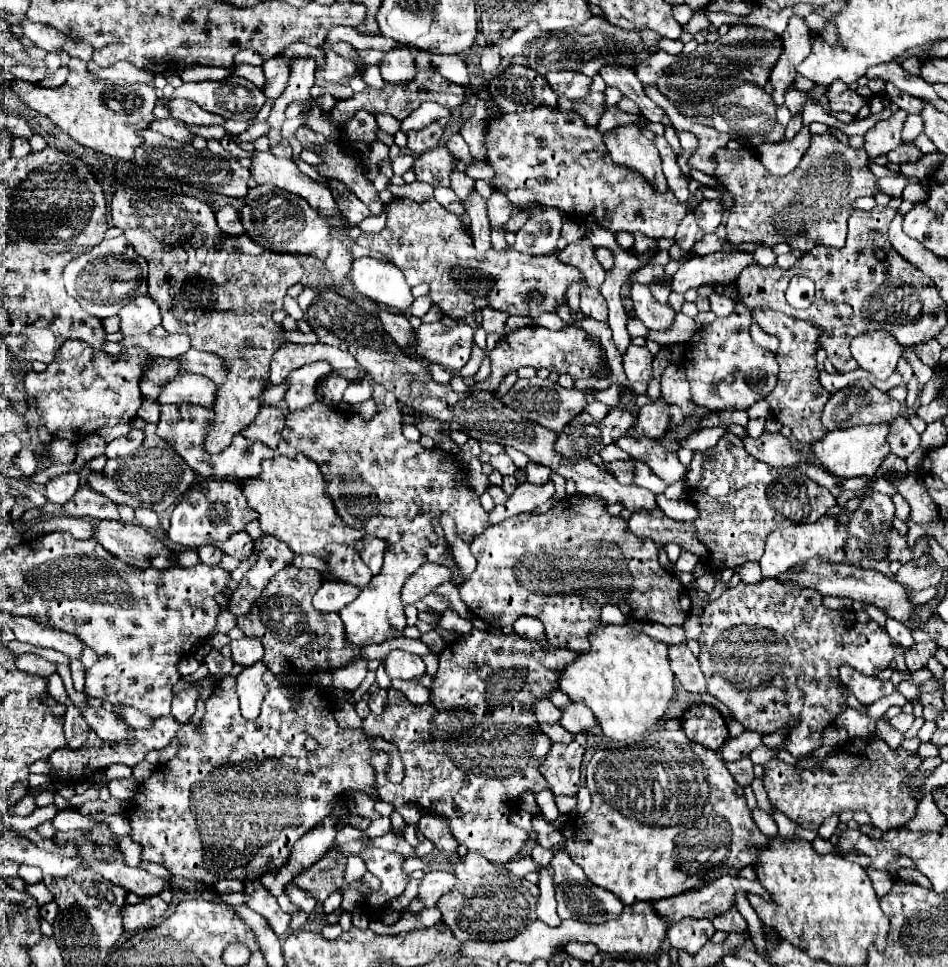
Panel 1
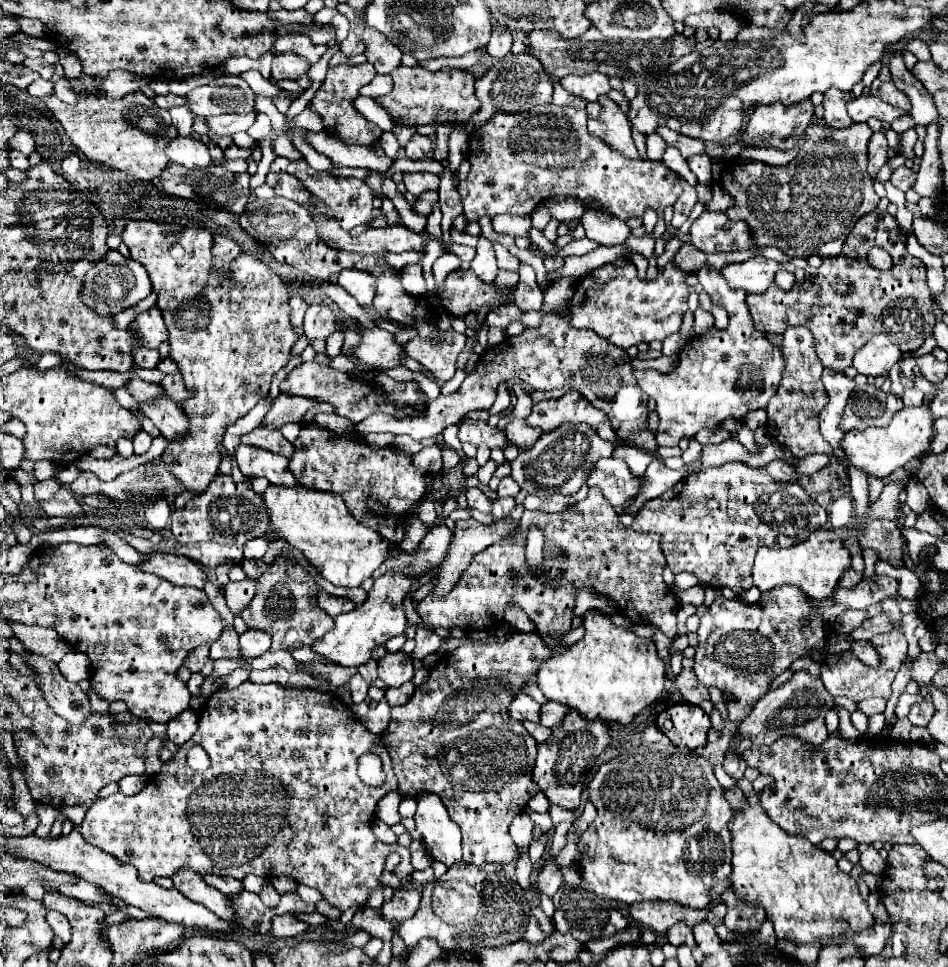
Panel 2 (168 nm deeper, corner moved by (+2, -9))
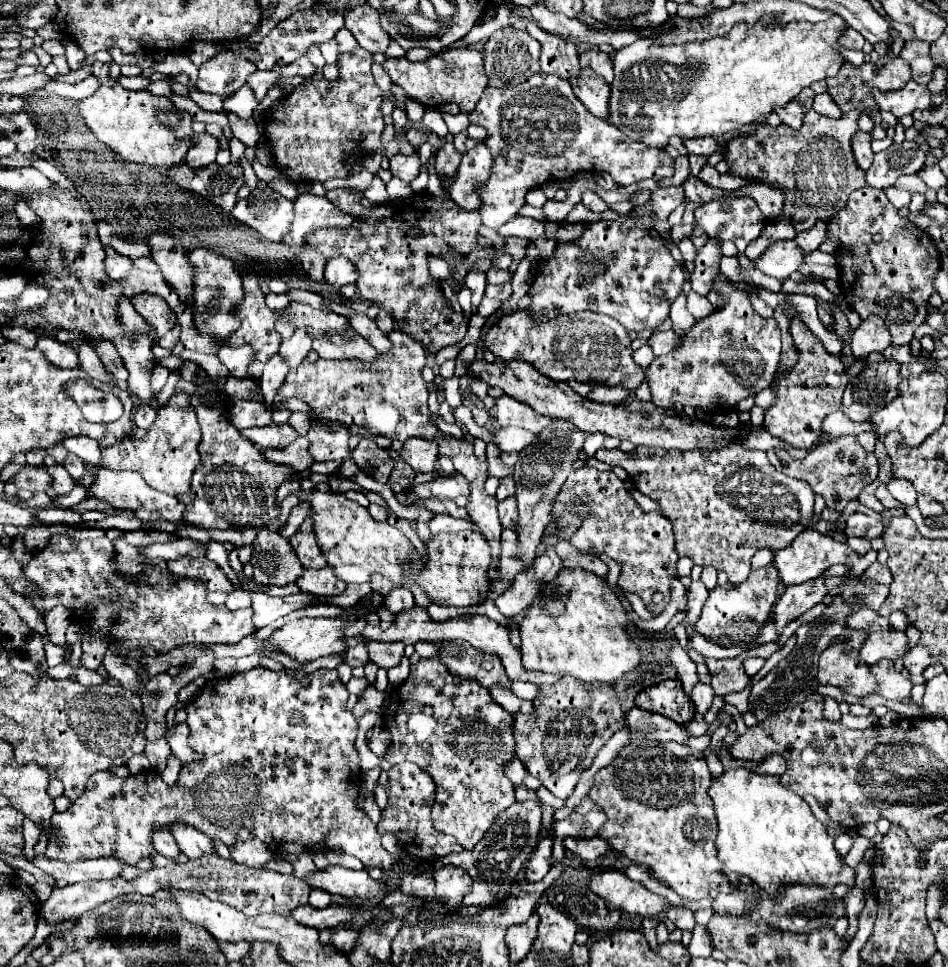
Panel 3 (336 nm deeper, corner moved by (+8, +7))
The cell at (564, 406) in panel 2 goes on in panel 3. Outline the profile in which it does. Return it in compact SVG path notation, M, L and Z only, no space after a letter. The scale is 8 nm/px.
M570 380L568 384L574 388L574 392L590 396L590 400L598 400L602 404L620 404L622 400L626 400L626 396L630 396L630 392L626 392L624 388L606 388L602 384L582 384L576 380Z

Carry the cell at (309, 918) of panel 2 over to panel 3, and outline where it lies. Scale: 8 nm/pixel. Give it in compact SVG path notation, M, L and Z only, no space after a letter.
M318 888L310 890L310 906L314 906L314 908L326 908L330 904L330 900L332 900L332 896L328 892L322 892Z

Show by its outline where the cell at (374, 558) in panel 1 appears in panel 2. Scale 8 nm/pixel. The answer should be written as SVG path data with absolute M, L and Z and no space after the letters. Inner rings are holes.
M442 524L442 526L434 526L424 540L418 544L418 548L410 554L406 550L400 552L400 556L396 556L396 560L386 560L382 565L374 571L372 578L376 580L378 576L385 574L388 570L393 572L404 572L404 574L412 574L412 576L419 576L427 568L436 566L442 556L446 554L448 546L452 540L452 532ZM409 561L413 561L409 564ZM407 563L407 564L406 564ZM405 564L405 565L404 565Z

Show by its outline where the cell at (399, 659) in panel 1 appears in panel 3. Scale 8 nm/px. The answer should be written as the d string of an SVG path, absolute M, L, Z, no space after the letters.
M368 642L368 656L370 660L384 670L390 670L400 664L404 658L404 644L402 642Z

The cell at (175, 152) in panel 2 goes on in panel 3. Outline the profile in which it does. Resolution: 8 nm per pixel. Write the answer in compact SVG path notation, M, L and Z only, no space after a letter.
M194 134L194 136L190 136L190 142L194 146L188 150L186 164L192 170L202 170L202 168L210 166L216 160L218 140L214 136L210 136L210 134Z

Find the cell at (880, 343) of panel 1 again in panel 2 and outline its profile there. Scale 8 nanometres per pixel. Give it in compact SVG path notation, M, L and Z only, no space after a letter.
M878 334L856 352L854 368L864 376L888 378L890 368L900 360L900 356L902 350L886 334Z

